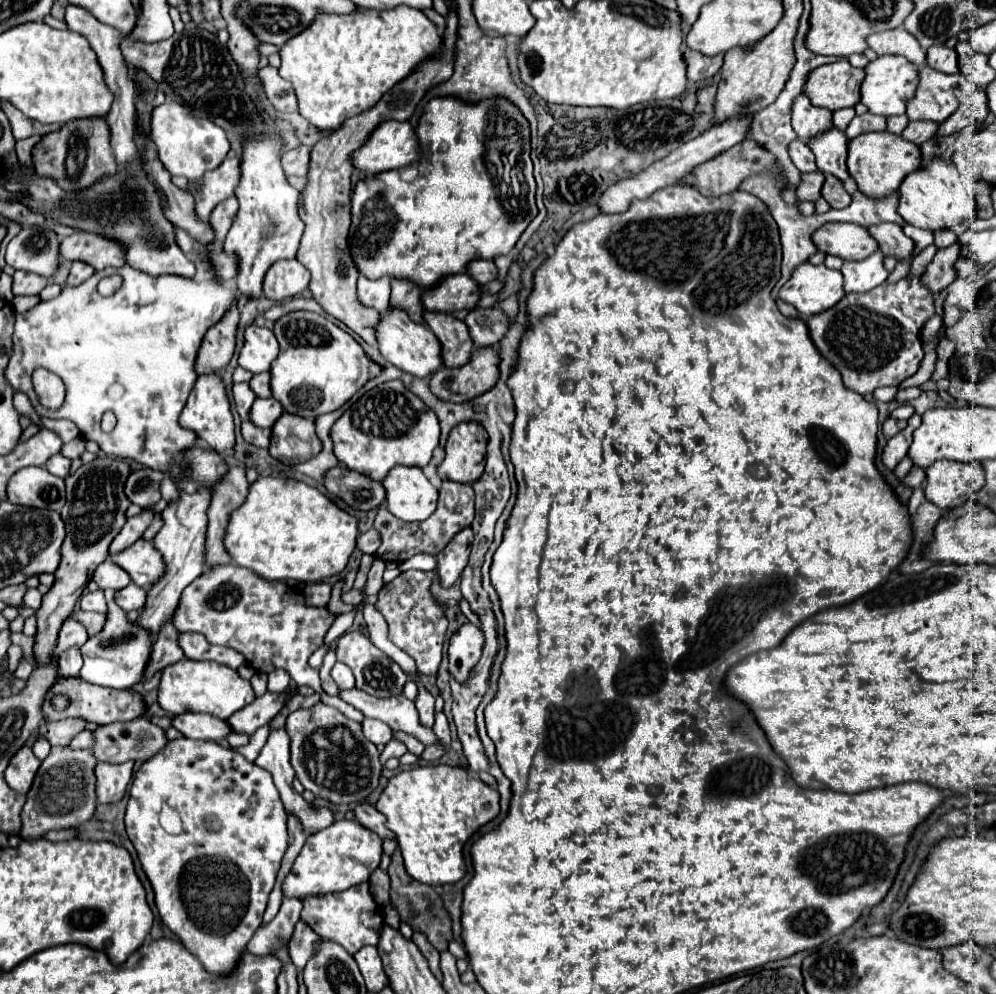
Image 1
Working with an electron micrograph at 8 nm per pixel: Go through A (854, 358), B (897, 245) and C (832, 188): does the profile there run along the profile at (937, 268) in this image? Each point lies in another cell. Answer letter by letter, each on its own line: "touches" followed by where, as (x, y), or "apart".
A: touches (926, 286)
B: apart
C: apart

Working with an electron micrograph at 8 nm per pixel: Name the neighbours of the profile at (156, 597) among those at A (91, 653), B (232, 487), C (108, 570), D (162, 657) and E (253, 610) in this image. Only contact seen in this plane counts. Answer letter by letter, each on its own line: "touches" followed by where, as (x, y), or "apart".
A: touches (145, 627)
B: touches (205, 531)
C: apart
D: touches (162, 625)
E: touches (179, 599)

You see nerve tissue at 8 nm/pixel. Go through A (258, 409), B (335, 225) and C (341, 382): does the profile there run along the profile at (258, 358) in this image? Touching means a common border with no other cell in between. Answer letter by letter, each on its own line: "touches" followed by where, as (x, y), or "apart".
A: apart
B: apart
C: touches (278, 346)

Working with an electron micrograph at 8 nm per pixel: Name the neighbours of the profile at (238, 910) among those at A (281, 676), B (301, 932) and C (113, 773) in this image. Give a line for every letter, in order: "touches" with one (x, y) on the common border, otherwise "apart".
A: apart
B: apart
C: touches (129, 784)

